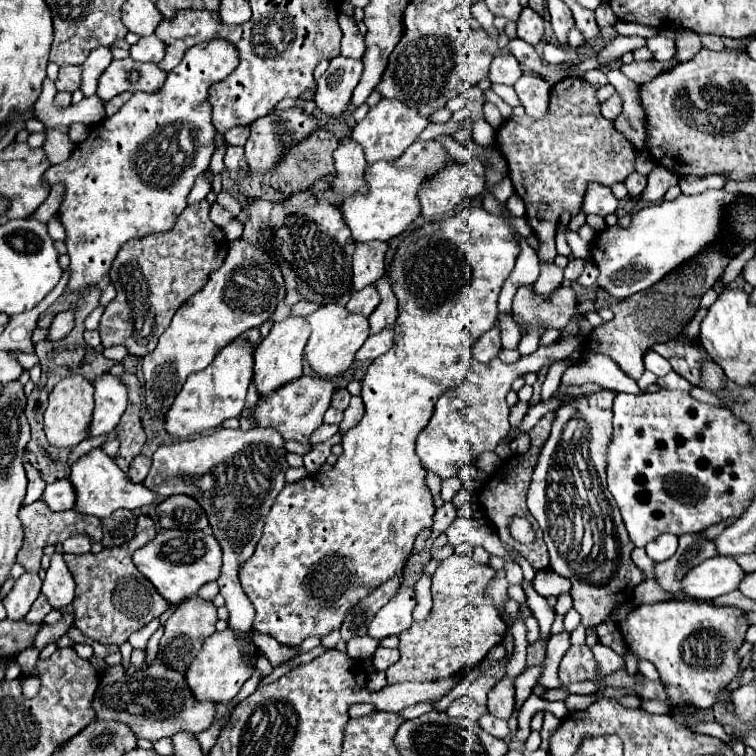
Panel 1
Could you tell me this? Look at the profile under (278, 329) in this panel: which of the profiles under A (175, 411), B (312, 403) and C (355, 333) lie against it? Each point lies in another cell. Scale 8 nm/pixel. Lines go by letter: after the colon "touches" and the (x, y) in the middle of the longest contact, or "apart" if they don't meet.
A: touches (253, 363)
B: touches (281, 387)
C: touches (307, 337)

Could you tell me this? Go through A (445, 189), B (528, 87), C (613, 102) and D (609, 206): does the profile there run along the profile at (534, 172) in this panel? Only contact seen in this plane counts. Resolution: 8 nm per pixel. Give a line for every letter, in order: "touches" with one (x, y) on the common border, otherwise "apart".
A: apart
B: touches (546, 110)
C: touches (604, 115)
D: touches (589, 186)

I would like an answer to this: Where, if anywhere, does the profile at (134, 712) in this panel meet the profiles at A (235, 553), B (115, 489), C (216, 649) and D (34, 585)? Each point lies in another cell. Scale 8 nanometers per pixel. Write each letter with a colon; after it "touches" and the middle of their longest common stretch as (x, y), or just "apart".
A: apart
B: apart
C: touches (193, 695)
D: apart

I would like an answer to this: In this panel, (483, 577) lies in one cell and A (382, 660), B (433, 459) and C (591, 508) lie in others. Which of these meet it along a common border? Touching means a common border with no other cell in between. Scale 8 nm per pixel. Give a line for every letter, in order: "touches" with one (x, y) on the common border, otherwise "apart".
A: touches (395, 661)
B: apart
C: apart

